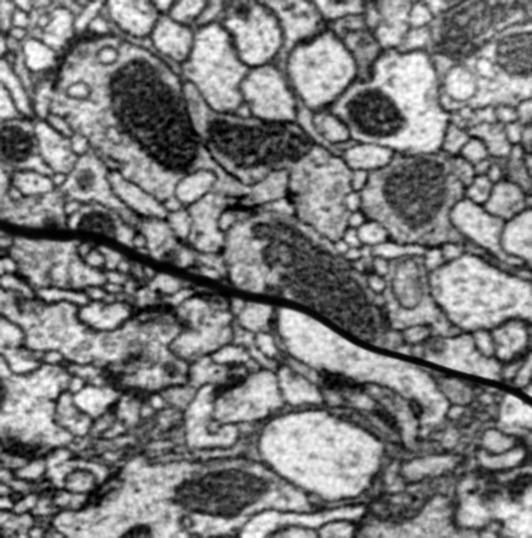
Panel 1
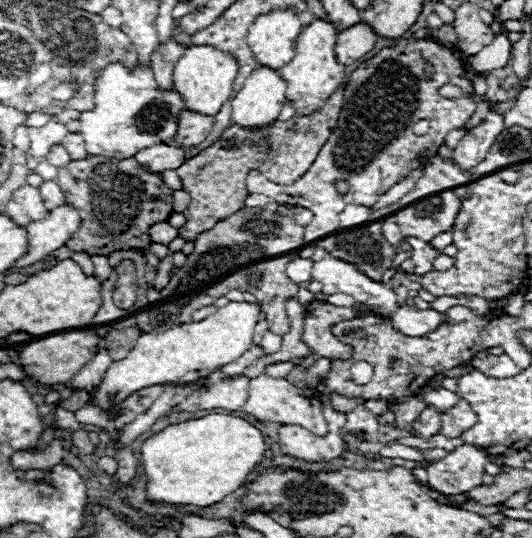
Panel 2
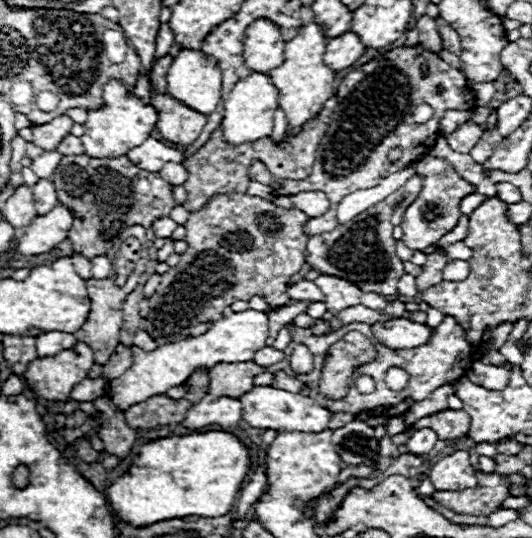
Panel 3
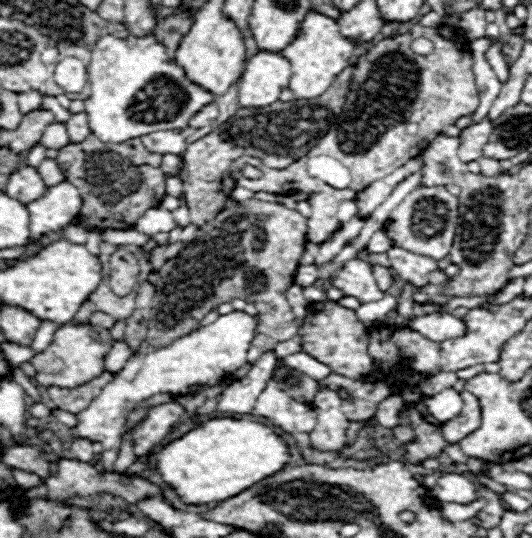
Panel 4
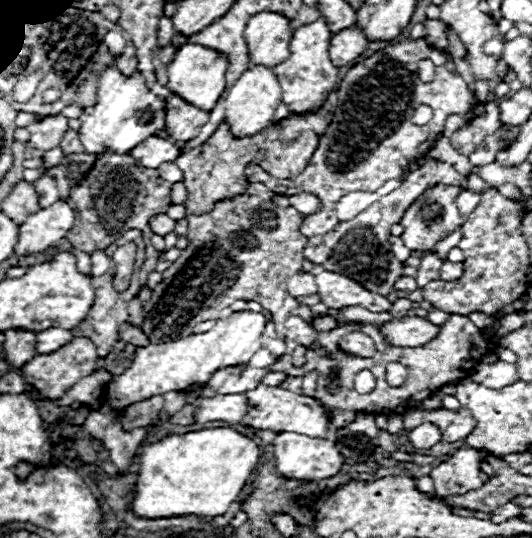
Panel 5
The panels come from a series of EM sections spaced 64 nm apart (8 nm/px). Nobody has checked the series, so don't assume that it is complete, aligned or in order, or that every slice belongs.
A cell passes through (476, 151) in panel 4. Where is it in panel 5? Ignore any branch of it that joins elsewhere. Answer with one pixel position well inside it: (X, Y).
(466, 140)

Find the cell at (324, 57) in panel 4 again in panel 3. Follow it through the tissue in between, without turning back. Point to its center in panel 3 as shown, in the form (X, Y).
(305, 82)

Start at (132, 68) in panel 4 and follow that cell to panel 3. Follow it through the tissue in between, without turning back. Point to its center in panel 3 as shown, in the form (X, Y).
(124, 122)

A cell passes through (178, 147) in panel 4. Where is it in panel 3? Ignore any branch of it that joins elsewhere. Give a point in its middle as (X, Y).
(152, 156)

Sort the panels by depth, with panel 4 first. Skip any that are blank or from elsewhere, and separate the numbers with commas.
4, 1, 2, 5, 3

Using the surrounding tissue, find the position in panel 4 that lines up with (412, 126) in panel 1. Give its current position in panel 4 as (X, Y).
(117, 118)

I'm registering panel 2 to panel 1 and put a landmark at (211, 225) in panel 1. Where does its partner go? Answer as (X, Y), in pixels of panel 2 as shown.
(319, 223)

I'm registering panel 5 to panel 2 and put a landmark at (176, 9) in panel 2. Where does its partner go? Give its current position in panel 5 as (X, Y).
(174, 2)

